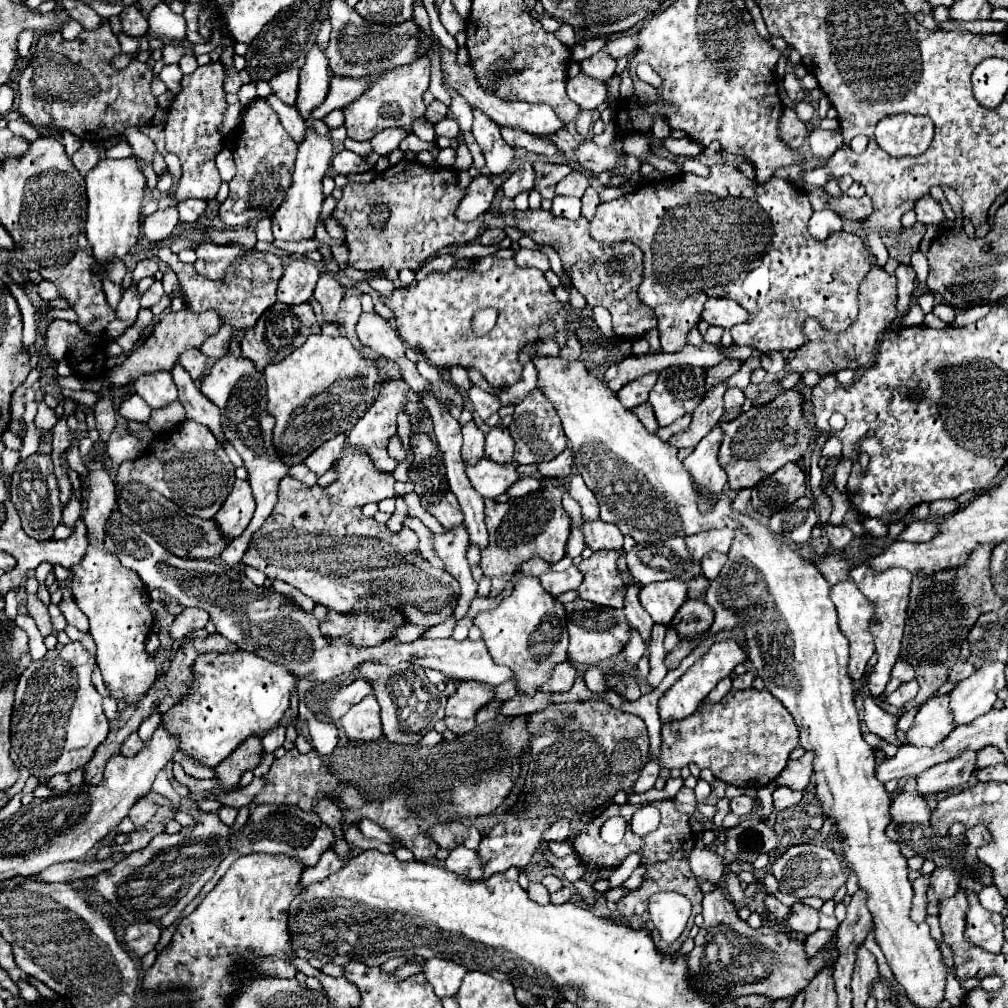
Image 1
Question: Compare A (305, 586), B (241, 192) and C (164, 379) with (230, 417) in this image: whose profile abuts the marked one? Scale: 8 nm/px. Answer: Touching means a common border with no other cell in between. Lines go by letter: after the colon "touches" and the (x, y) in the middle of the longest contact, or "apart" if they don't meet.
A: touches (265, 519)
B: apart
C: apart

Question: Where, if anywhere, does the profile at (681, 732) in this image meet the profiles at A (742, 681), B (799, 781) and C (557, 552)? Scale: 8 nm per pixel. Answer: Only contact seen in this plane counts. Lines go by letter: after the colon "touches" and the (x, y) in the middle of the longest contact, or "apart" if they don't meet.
A: touches (741, 689)
B: touches (781, 771)
C: apart

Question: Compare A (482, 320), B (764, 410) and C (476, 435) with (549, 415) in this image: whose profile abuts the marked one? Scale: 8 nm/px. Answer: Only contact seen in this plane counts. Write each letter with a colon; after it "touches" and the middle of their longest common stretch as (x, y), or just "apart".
A: apart
B: apart
C: apart

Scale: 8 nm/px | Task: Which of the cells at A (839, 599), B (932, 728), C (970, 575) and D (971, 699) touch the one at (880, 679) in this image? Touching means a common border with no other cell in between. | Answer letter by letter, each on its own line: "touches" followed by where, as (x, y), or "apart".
A: touches (873, 613)
B: apart
C: touches (904, 622)
D: apart

